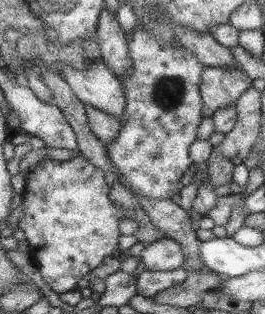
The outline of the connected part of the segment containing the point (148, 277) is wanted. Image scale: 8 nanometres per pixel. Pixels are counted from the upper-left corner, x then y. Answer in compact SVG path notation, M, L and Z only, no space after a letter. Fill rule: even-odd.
M182 267L173 271L152 272L146 270L136 277L137 293L145 297L155 297L160 291L180 286L189 272Z

